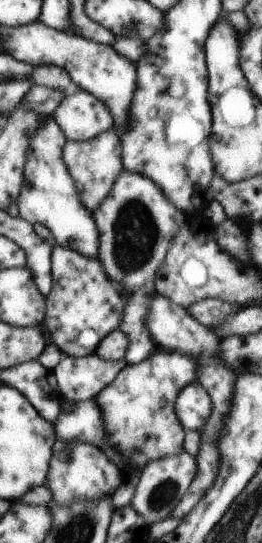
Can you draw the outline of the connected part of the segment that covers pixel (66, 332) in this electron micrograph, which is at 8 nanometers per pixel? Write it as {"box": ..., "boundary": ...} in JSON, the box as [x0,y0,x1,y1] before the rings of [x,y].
{"box":[43,244,125,358],"boundary":[[[55,244],[51,261],[52,288],[46,297],[43,323],[48,327],[53,343],[64,356],[78,358],[95,354],[103,337],[117,329],[121,323],[125,309],[123,295],[97,258]]]}

